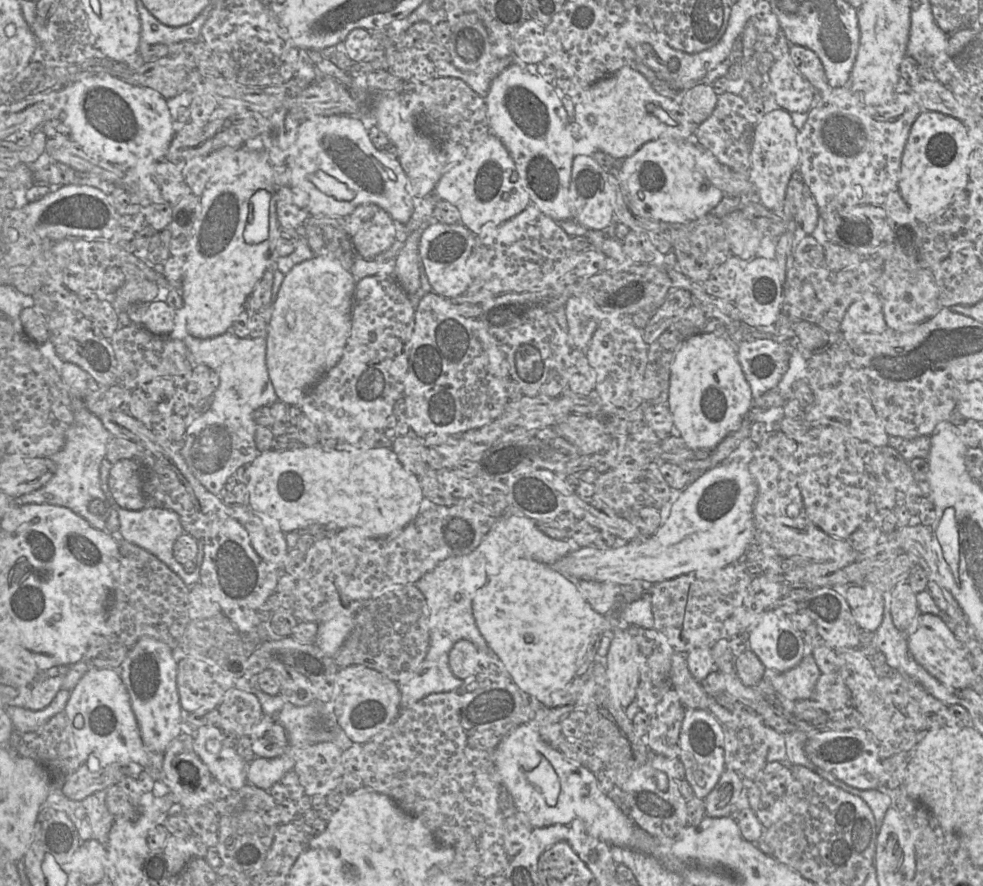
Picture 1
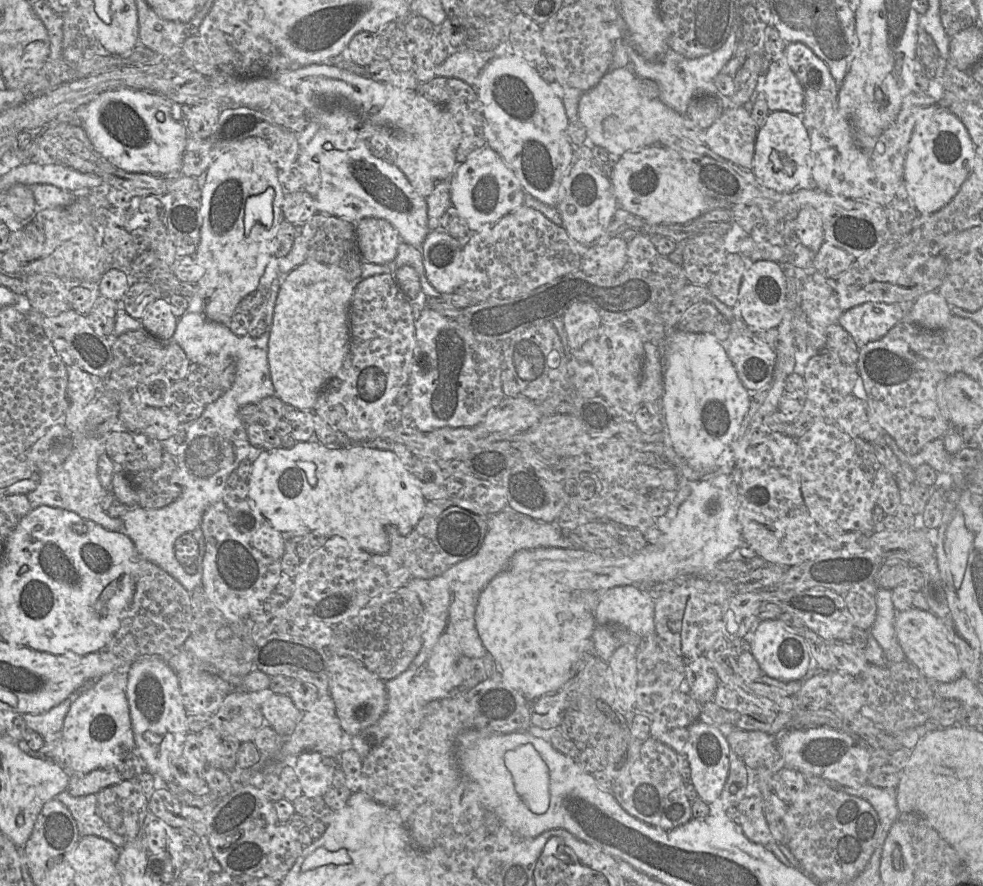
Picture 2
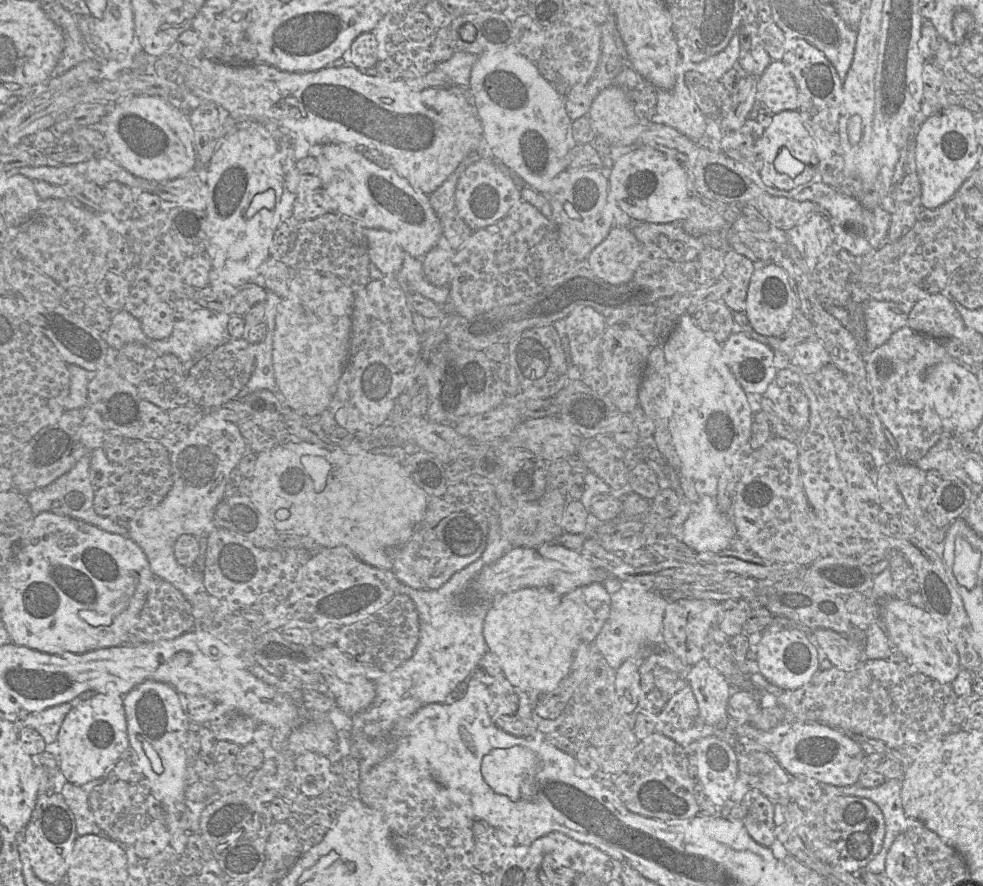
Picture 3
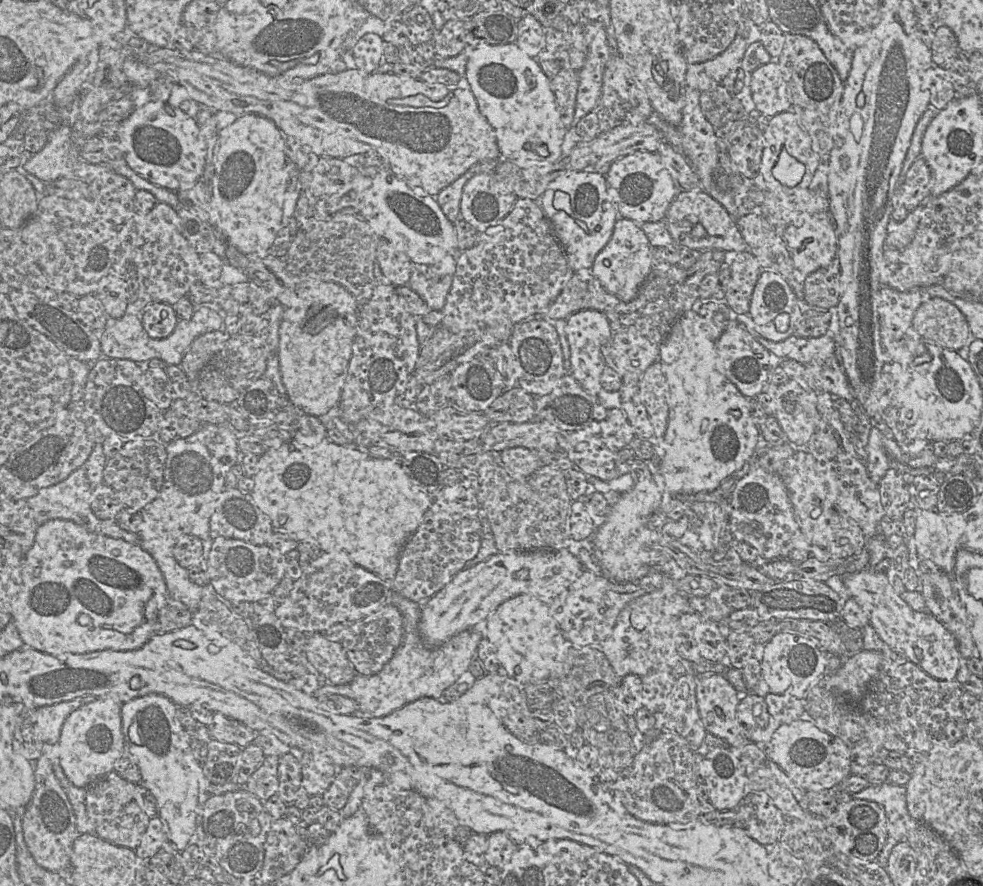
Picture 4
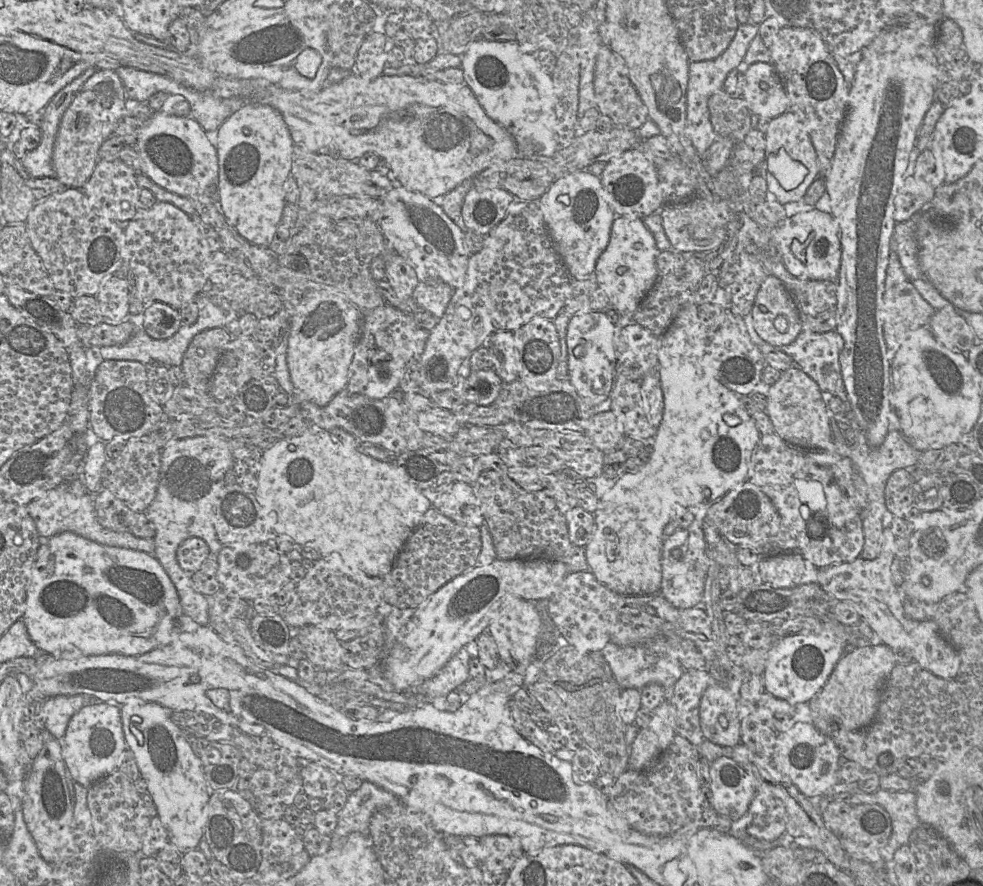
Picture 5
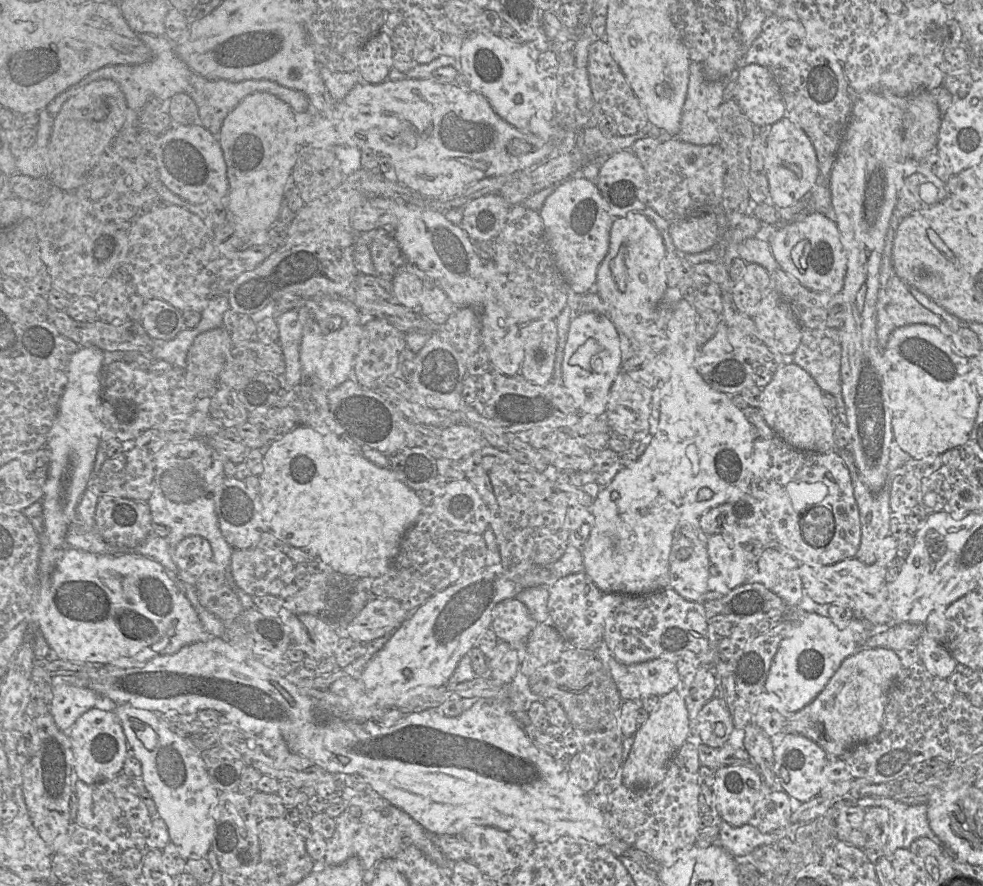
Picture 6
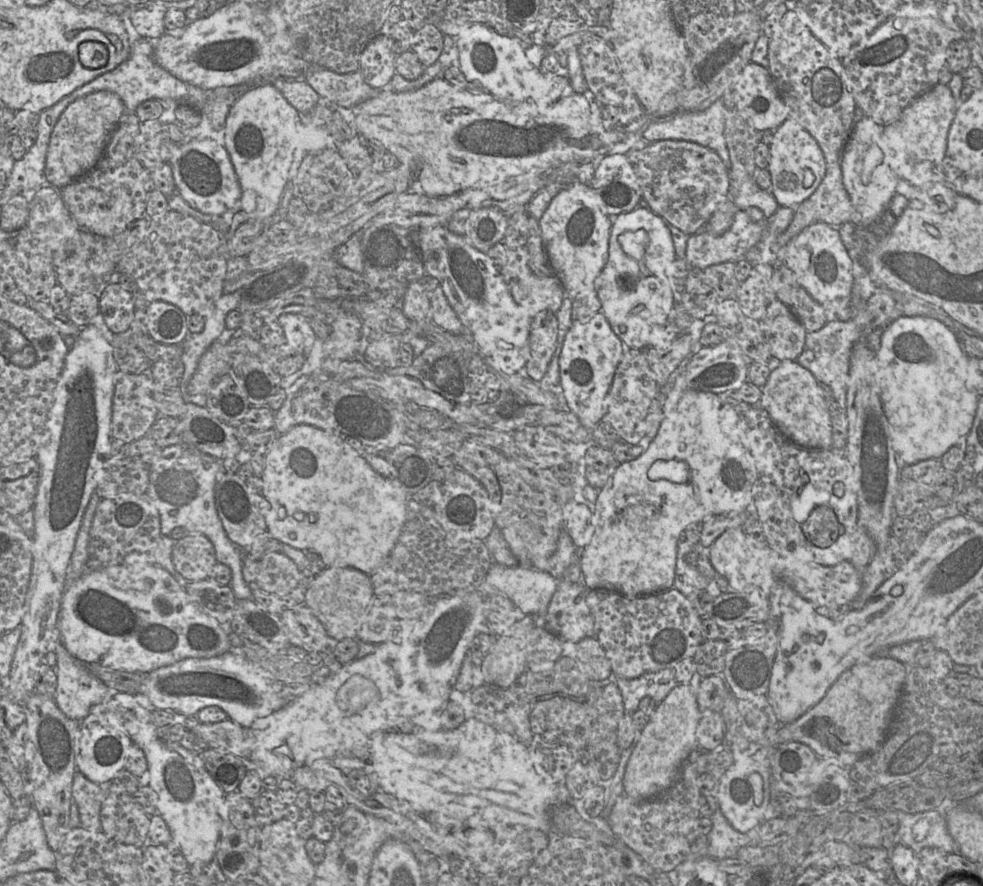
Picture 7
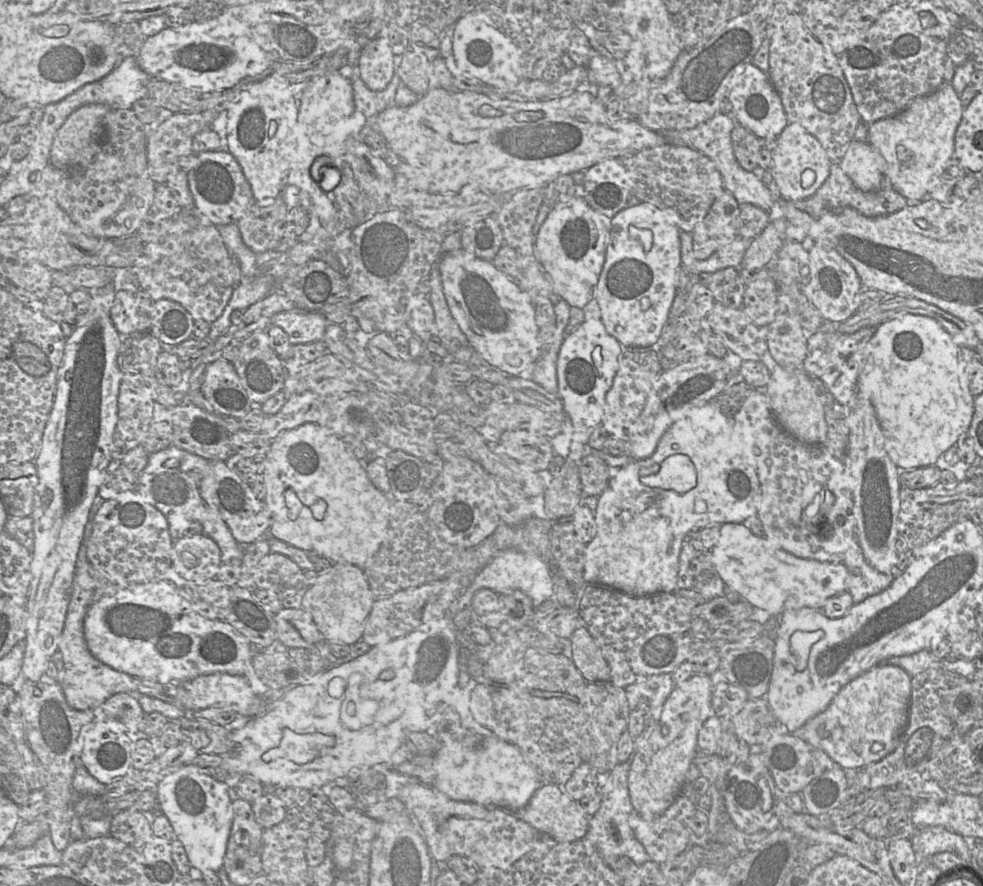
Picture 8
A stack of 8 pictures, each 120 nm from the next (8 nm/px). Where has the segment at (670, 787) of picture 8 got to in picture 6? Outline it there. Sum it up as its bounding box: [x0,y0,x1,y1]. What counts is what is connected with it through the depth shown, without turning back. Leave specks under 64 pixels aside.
[622,689,690,788]

